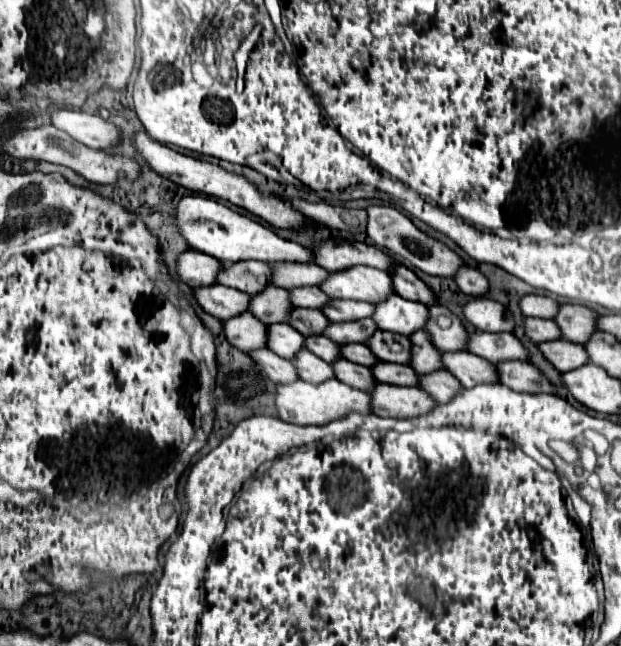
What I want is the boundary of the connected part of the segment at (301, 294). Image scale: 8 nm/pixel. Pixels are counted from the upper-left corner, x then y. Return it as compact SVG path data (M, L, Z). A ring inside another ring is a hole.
M302 287L302 289L292 289L290 299L296 307L314 307L320 309L330 297L324 297L318 287Z

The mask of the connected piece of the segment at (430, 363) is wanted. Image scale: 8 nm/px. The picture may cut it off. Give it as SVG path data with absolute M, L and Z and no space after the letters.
M416 331L412 337L412 361L410 365L420 373L420 375L428 375L432 371L440 369L440 349L432 343L428 331Z

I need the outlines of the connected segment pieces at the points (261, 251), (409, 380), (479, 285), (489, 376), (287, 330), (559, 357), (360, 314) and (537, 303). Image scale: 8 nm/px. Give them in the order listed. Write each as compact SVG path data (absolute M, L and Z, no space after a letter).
M190 195L184 197L176 211L176 223L180 227L180 233L188 239L190 247L202 253L208 253L224 263L238 263L238 261L266 261L266 263L280 263L280 261L292 261L292 263L312 263L312 251L278 237L272 229L228 209L226 205L202 197L202 195Z
M380 361L372 367L372 373L376 381L388 383L388 385L404 385L404 387L414 387L418 385L418 373L410 365L396 365L396 363L386 363Z
M460 267L460 271L456 273L456 283L464 293L472 297L482 297L488 293L488 279L472 267Z
M456 351L456 353L444 353L442 355L444 367L464 385L464 387L474 387L476 383L498 383L496 367L488 359L482 359L478 355L472 355L468 351Z
M276 323L268 327L268 347L284 359L294 359L296 351L304 349L304 337L286 323Z
M558 339L558 341L540 343L540 349L548 357L548 361L562 373L588 363L588 353L584 351L584 345L580 345L580 343L570 343L570 341Z
M332 299L326 307L322 307L324 315L332 323L346 323L354 319L366 319L374 315L372 303L360 303L360 301L344 301L344 299Z
M526 295L520 301L520 309L526 317L540 317L540 319L554 319L560 303L552 297L544 295Z

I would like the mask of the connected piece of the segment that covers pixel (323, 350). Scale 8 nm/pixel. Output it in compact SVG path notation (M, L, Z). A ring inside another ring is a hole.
M314 335L314 337L308 337L306 339L306 349L314 351L314 355L318 355L320 359L324 359L326 363L334 363L338 361L342 355L340 355L340 345L338 343L332 343L328 337L324 335Z

